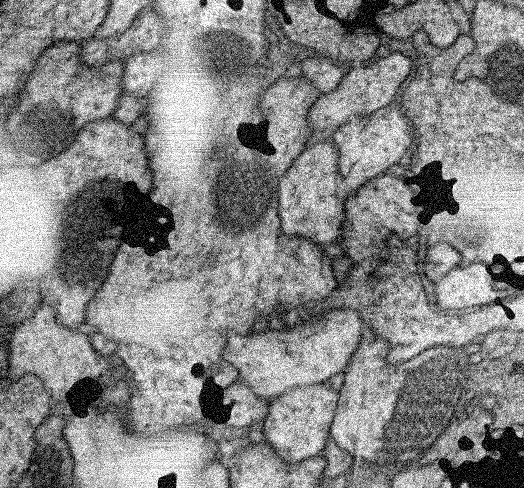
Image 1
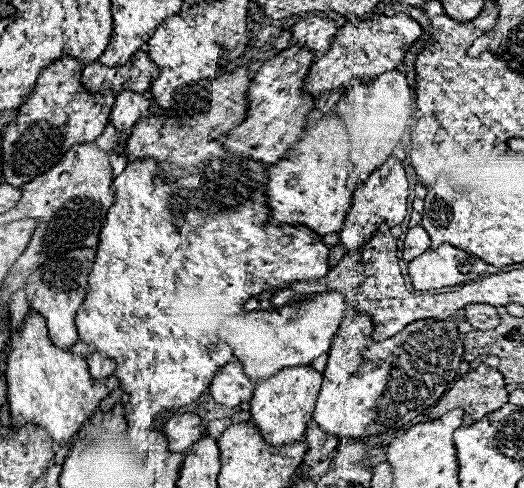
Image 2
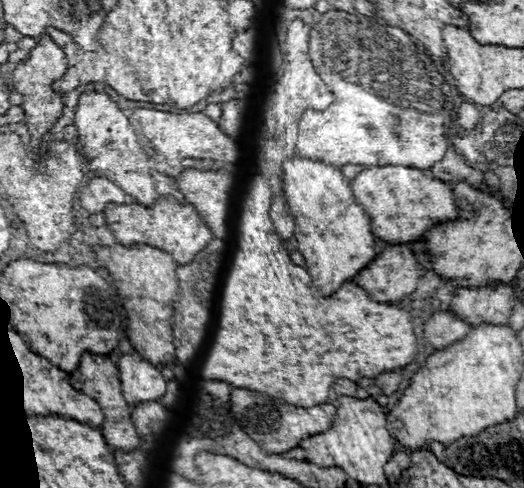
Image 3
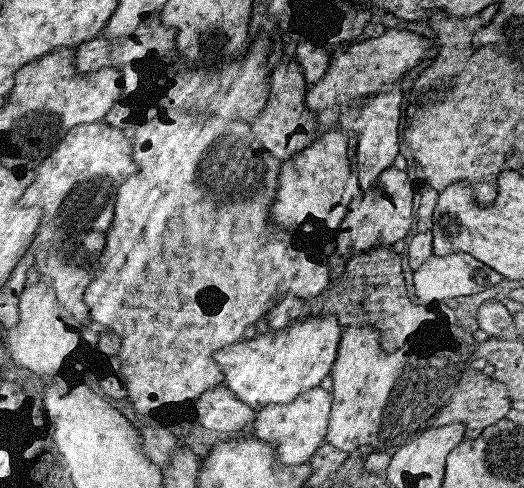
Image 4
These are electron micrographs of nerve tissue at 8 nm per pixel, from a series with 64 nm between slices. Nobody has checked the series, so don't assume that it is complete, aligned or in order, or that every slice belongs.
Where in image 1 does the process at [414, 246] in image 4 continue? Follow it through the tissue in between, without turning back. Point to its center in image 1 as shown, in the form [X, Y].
[442, 257]

